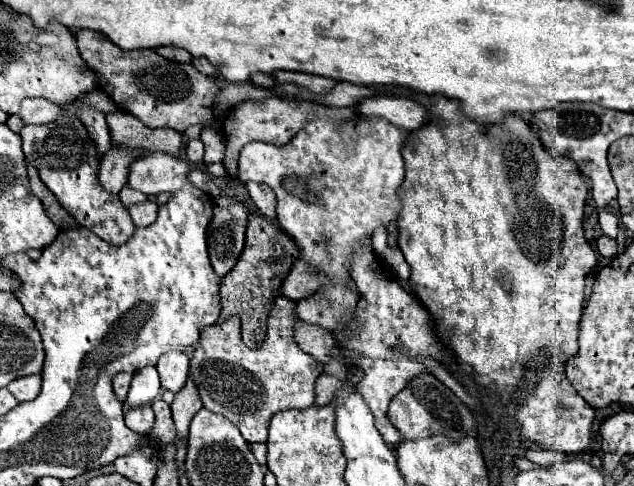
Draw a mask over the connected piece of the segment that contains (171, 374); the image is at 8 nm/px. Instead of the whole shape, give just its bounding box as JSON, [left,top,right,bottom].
[157,351,189,391]

